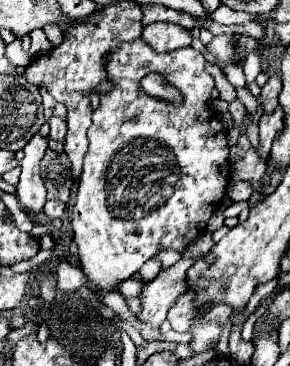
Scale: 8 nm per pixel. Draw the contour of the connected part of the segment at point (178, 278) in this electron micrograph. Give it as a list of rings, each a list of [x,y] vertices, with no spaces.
[[[179,260],[169,268],[163,268],[155,280],[147,282],[141,292],[141,312],[137,314],[137,320],[151,326],[161,328],[165,322],[167,310],[171,304],[187,290],[185,284],[185,272],[189,266],[195,264],[195,260]]]

